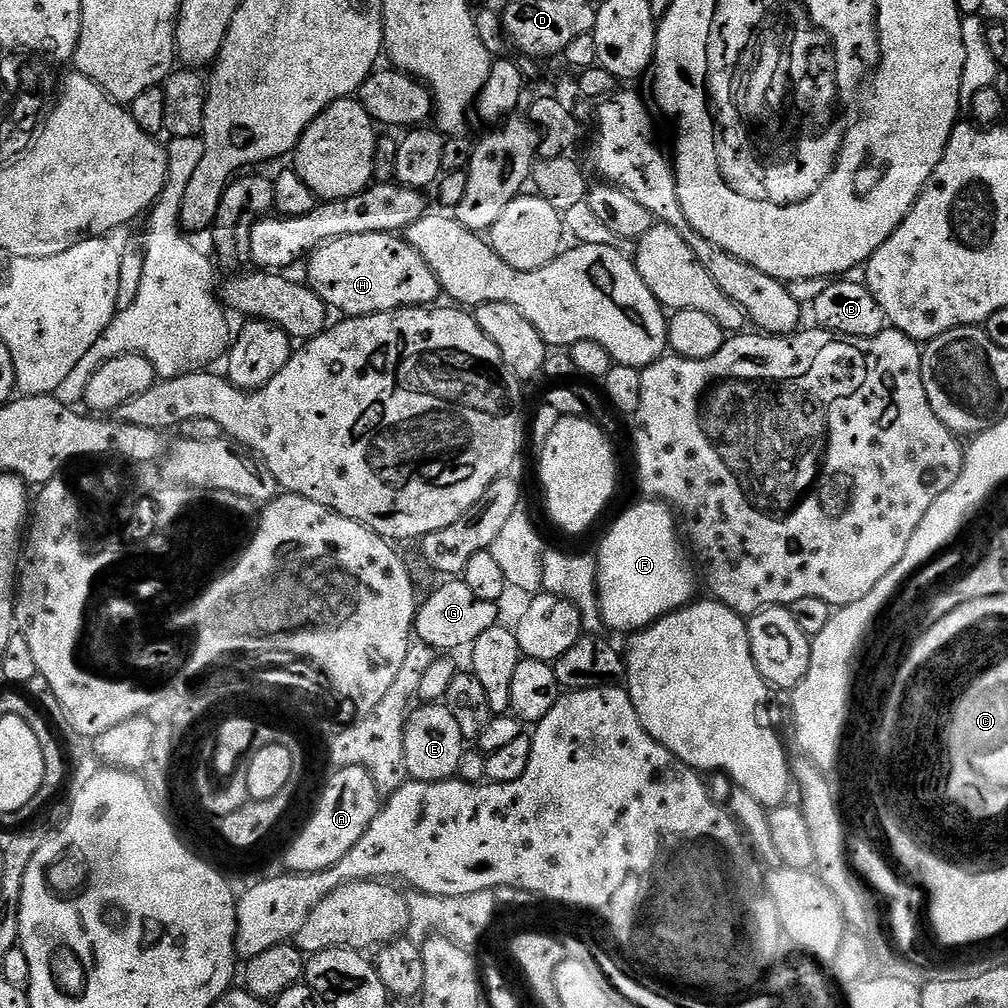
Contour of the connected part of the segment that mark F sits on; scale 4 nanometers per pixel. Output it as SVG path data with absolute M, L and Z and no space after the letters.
M651 498L641 499L641 504L633 506L629 512L624 512L612 524L612 529L604 536L604 541L600 544L600 552L598 551L598 569L596 572L596 588L600 591L600 613L603 614L605 625L609 629L613 628L616 632L628 632L627 634L635 634L642 628L648 628L656 620L668 616L671 612L676 612L680 608L687 608L689 604L693 603L696 592L696 580L692 577L692 568L684 561L684 556L680 553L680 540L676 537L676 528L678 532L678 520L674 515L673 509L669 505L654 500Z

